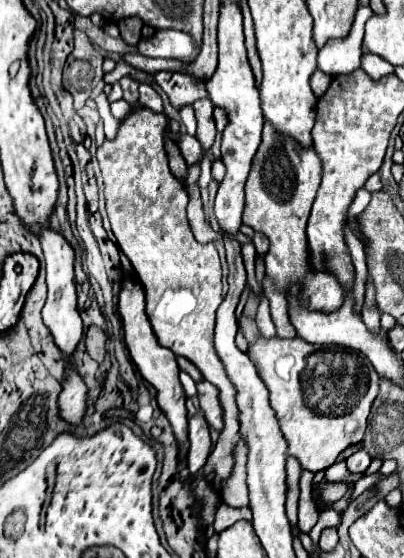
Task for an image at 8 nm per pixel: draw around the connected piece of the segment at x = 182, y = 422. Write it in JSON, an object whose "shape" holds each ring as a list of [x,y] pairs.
{"shape":[[[122,280],[122,290],[120,290],[120,300],[118,300],[118,314],[122,318],[122,330],[124,330],[124,342],[130,352],[132,362],[136,364],[138,372],[146,382],[150,382],[156,388],[156,400],[160,410],[166,414],[174,428],[176,442],[180,442],[180,466],[186,468],[186,456],[188,456],[188,412],[186,412],[186,394],[184,388],[180,386],[178,372],[180,368],[176,366],[176,356],[172,350],[162,348],[154,336],[154,330],[148,322],[146,310],[144,310],[144,290],[136,280]]]}

